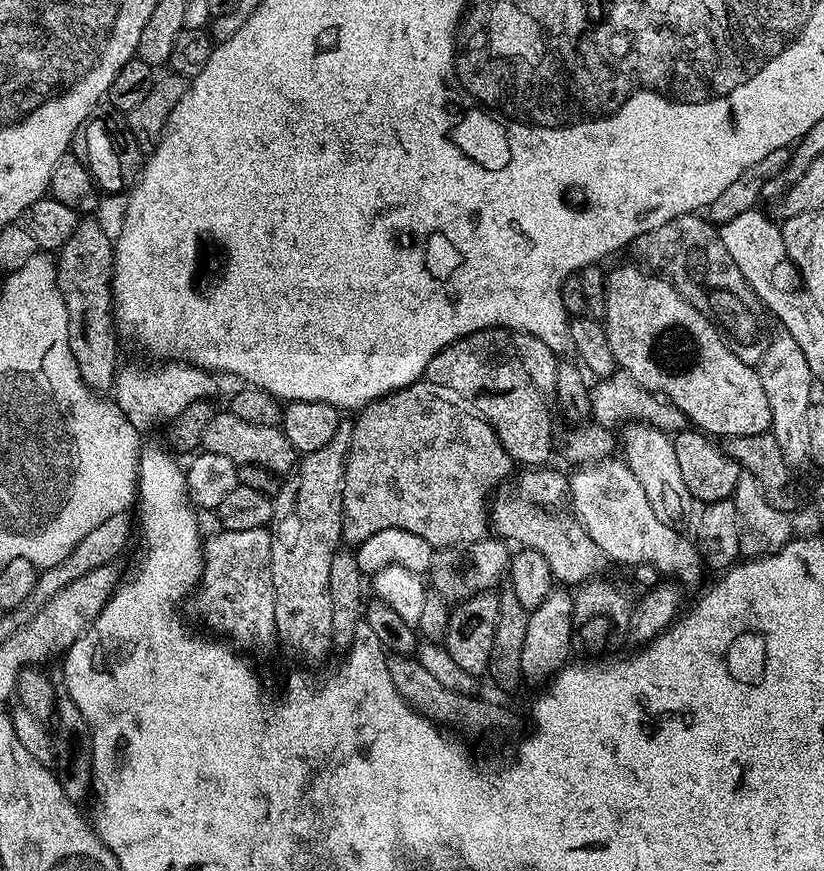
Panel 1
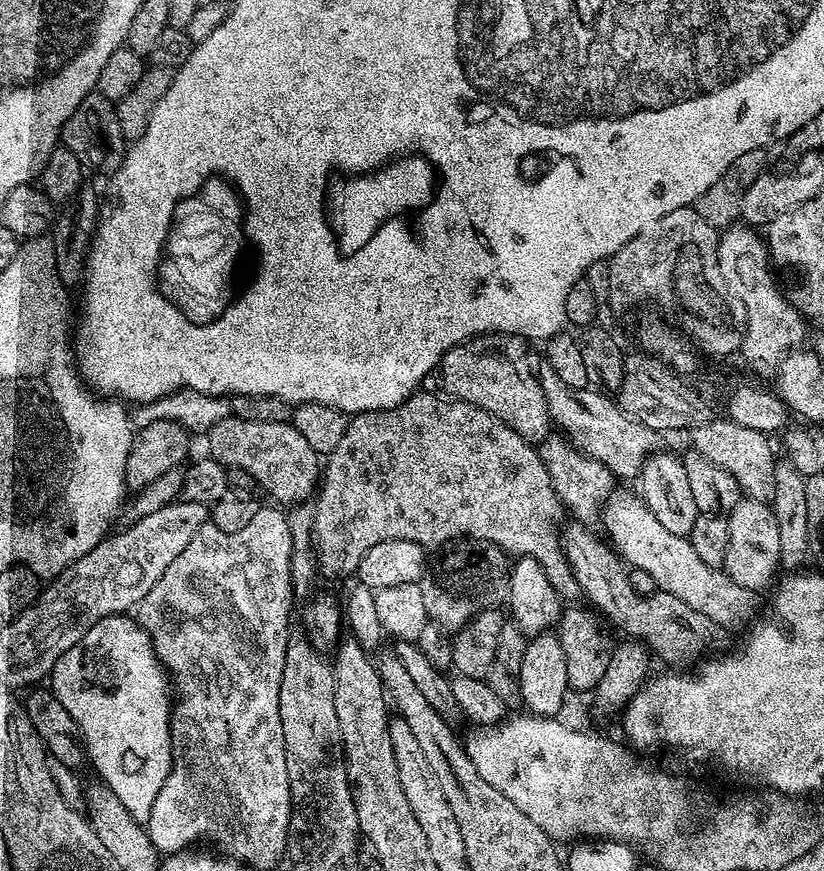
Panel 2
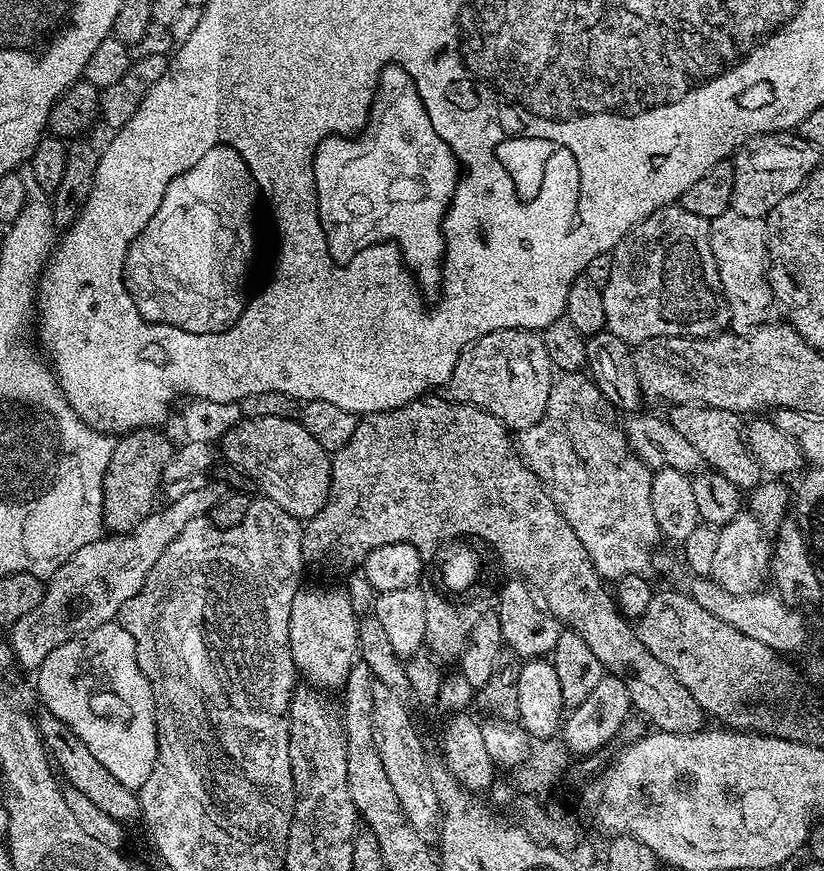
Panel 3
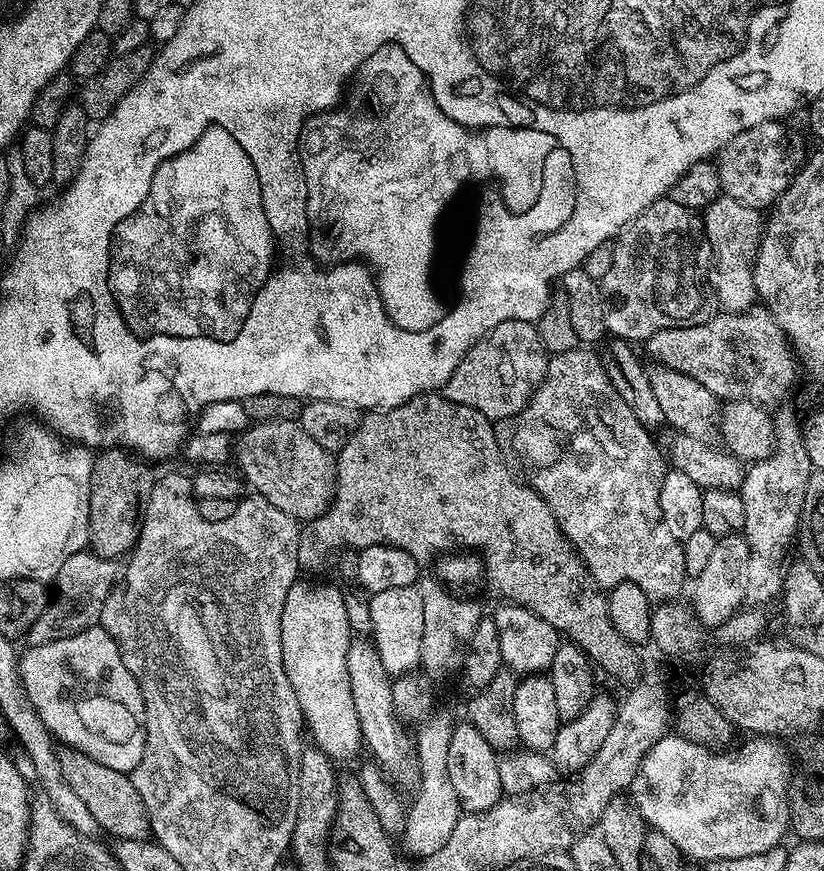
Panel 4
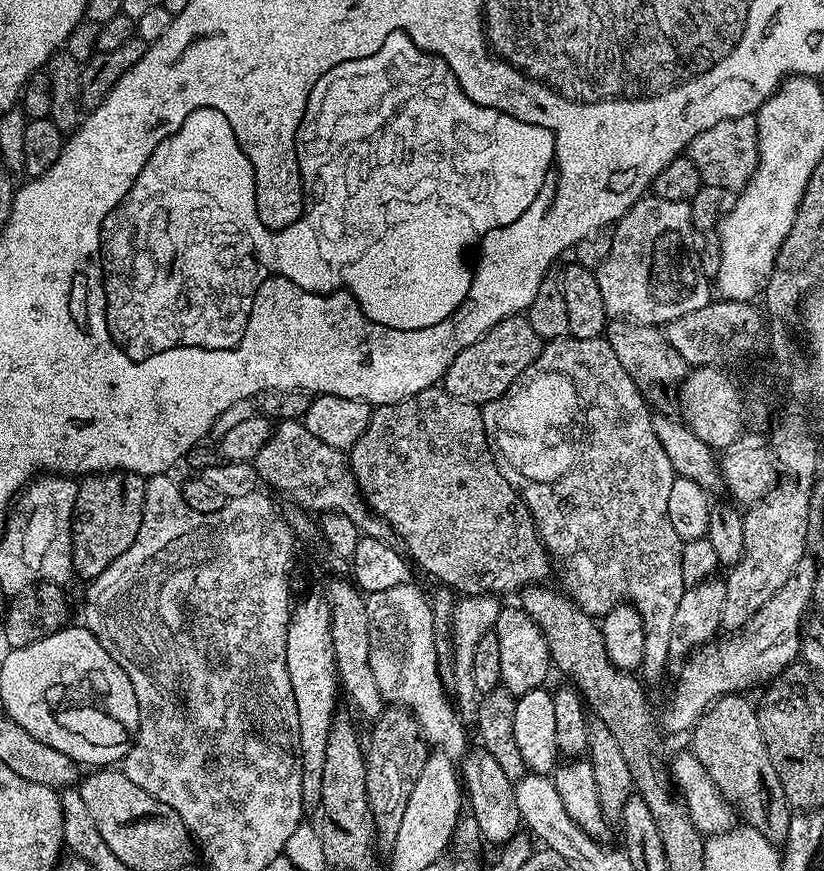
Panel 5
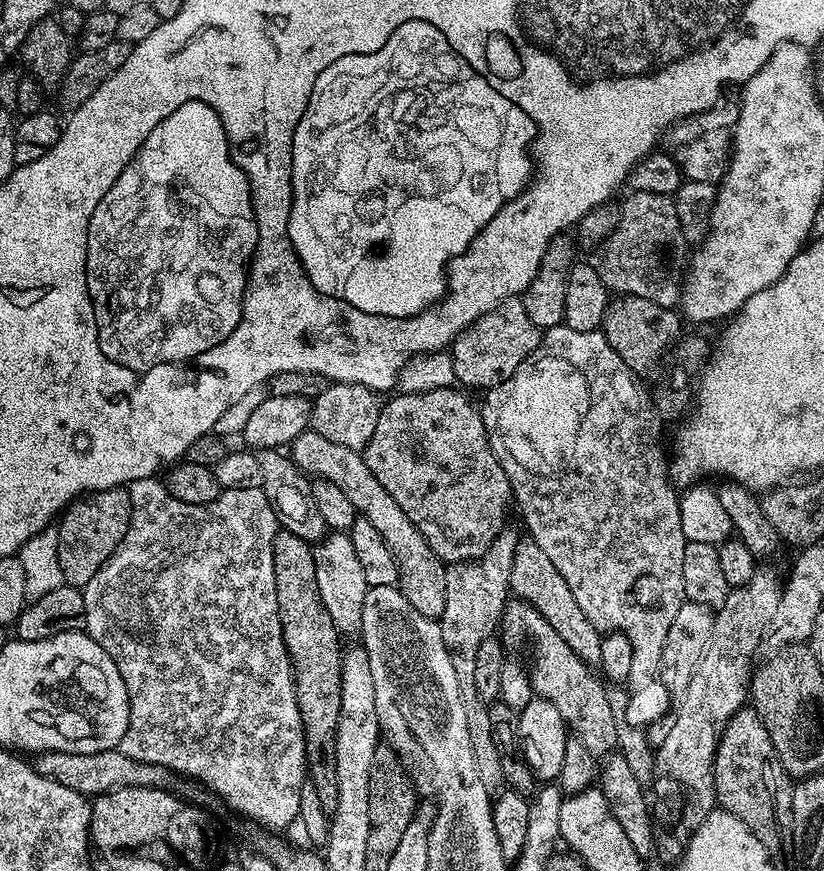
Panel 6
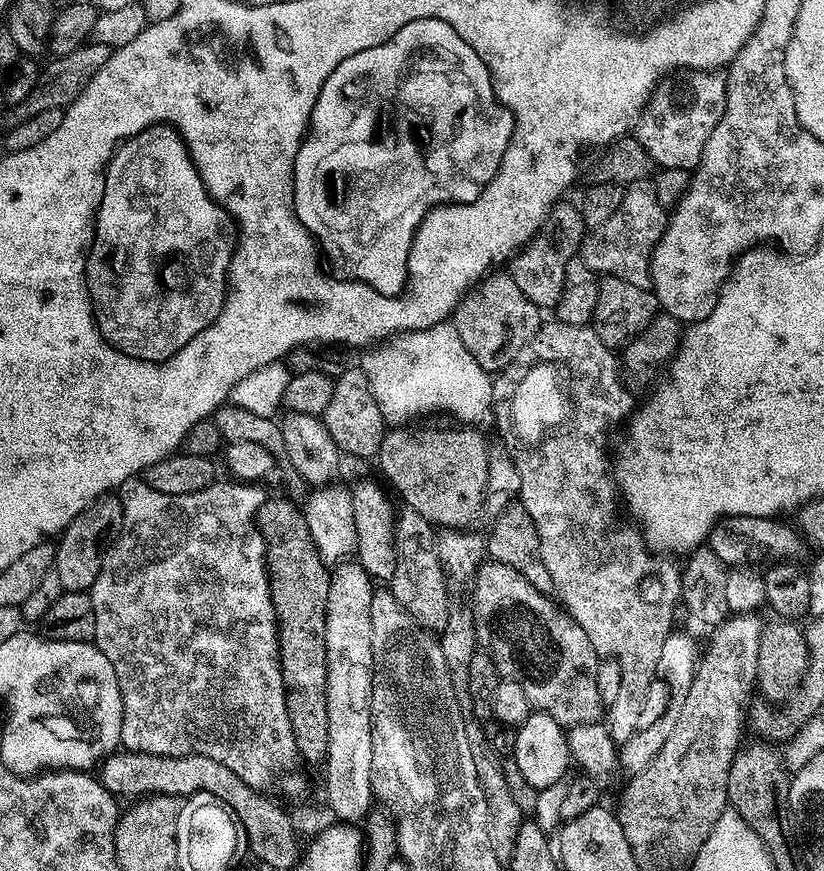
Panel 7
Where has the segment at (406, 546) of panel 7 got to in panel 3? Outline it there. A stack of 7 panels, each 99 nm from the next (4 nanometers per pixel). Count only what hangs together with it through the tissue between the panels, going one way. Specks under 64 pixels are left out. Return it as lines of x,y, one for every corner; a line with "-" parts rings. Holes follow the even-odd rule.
244,418
235,424
224,439
219,441
218,448
224,451
223,459
227,463
241,468
252,479
257,489
261,488
267,499
275,502
282,510
286,510
291,516
295,516
301,522
307,522
311,516
318,514
328,497
330,490
330,478
332,477
332,456
324,451
310,430
300,425
296,418

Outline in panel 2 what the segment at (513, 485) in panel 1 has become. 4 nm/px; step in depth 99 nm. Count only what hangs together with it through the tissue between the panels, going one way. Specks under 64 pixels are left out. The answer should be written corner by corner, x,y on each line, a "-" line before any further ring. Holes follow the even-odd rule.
572,522
568,529
563,529
562,536
568,564
581,593
585,597
588,595
587,603
597,604
601,612
599,615
609,616
625,632
625,637
645,644
655,659
657,656
665,660
668,666
695,665
705,655
703,652
707,650
708,643
718,632
717,625
706,618
706,614
698,614
698,610
686,606
682,598
674,598
674,594
659,590
649,596
638,596
630,586
627,571
623,567
620,569
621,557
607,543
599,544
583,523

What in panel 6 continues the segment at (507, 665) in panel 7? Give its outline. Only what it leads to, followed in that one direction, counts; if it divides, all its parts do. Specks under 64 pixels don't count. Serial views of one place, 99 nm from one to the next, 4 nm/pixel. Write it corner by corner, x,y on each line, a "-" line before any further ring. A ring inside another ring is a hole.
509,599
500,618
498,639
524,665
533,693
558,709
569,733
580,740
592,756
604,758
617,751
620,728
614,710
610,710
605,685
597,673
578,658
558,634
554,634
554,628
542,618
542,614
538,614
538,610
534,610
534,606
525,600

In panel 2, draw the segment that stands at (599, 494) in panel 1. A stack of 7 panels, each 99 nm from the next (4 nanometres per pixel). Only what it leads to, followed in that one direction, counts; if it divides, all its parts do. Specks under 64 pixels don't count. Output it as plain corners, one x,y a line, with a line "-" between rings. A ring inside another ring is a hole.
613,491
602,509
604,526
608,530
607,539
615,551
631,567
647,570
659,591
682,598
686,606
698,610
698,614
706,614
713,624
720,626
724,619
738,619
740,611
748,604
749,589
738,586
721,569
706,566
702,558
694,554
694,546
688,537
670,534
670,530
666,530
666,526
654,518
639,495
631,496
628,492
620,491

